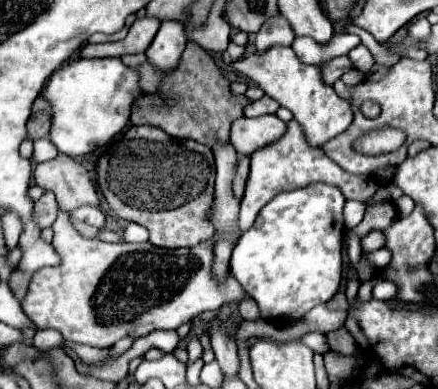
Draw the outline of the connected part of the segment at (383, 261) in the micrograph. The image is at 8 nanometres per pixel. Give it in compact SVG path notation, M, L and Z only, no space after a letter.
M381 248L373 253L367 253L368 260L377 268L385 268L391 260L391 254L386 248Z

